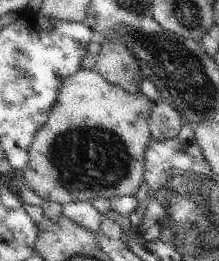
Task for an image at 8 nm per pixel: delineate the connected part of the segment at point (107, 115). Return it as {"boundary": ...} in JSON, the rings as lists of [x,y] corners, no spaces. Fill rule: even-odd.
{"boundary":[[[81,68],[62,83],[46,124],[36,133],[29,149],[28,166],[20,171],[22,182],[43,200],[51,200],[62,206],[73,202],[92,203],[100,197],[134,196],[143,181],[145,152],[154,141],[149,118],[155,105],[155,101],[149,101],[140,94],[128,94],[106,82],[95,70]]]}

